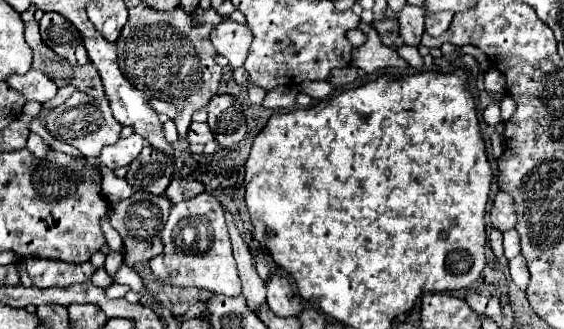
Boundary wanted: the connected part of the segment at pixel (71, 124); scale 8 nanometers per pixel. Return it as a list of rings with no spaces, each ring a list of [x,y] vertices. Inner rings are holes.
[[[75,92],[65,104],[53,108],[53,112],[47,116],[47,130],[53,134],[53,138],[67,142],[75,146],[85,158],[97,158],[103,150],[103,146],[115,144],[119,140],[121,124],[111,114],[107,98],[93,98],[83,92]]]

